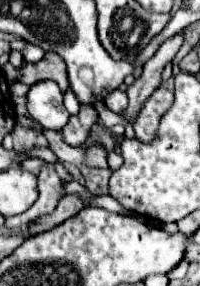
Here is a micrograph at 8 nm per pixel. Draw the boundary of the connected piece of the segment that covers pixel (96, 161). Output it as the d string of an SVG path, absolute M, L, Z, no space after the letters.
M90 146L86 148L86 164L88 166L96 166L96 168L106 168L106 152L98 146Z

